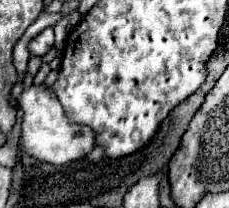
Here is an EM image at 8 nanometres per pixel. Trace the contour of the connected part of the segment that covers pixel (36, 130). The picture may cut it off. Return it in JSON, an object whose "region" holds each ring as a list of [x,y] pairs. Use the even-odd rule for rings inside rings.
{"region":[[[32,84],[28,90],[24,90],[18,98],[20,108],[24,110],[24,118],[22,118],[22,146],[24,152],[34,156],[36,160],[48,162],[48,164],[56,164],[62,166],[66,162],[74,162],[80,160],[84,156],[88,156],[94,146],[96,146],[96,134],[92,132],[92,128],[88,126],[76,126],[72,122],[68,122],[56,94],[52,92],[52,88],[44,86],[44,84]]]}

